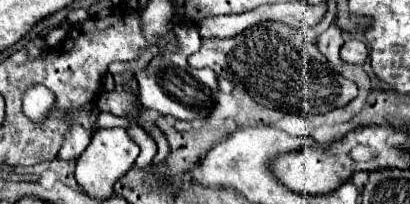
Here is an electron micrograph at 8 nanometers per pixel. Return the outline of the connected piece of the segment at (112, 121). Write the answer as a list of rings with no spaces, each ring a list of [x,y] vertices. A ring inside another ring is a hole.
[[[100,112],[98,114],[98,122],[96,122],[96,128],[116,128],[116,126],[126,126],[126,118],[120,118],[120,116],[114,116],[110,112]]]

